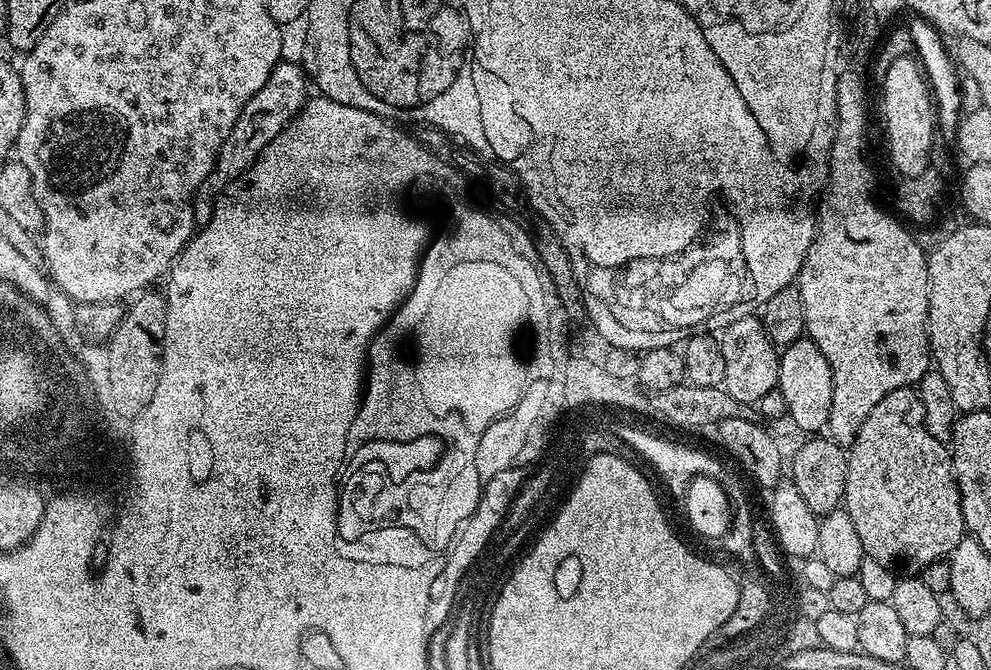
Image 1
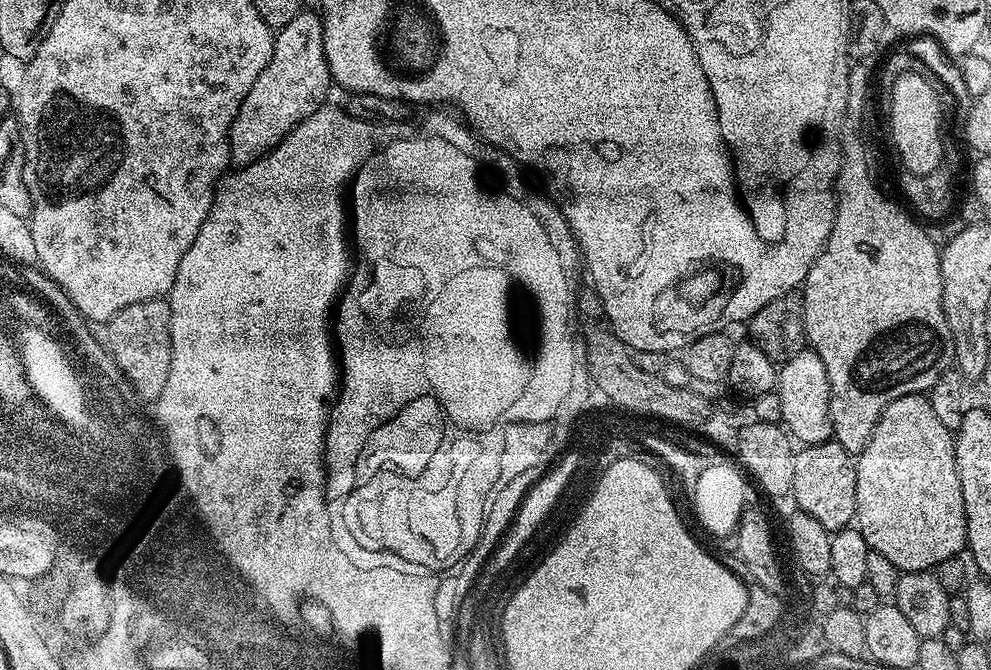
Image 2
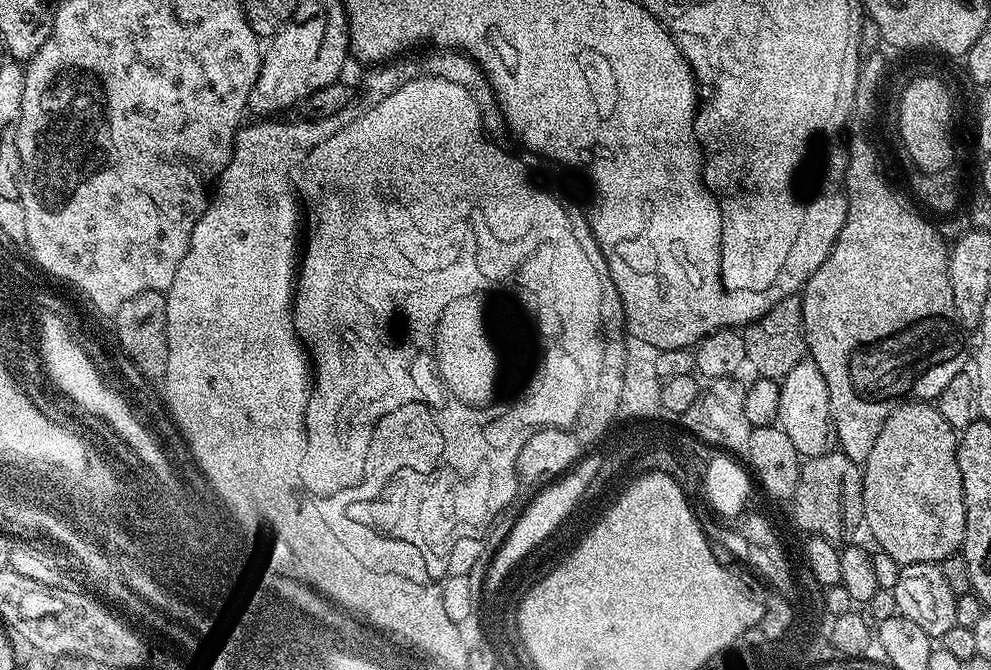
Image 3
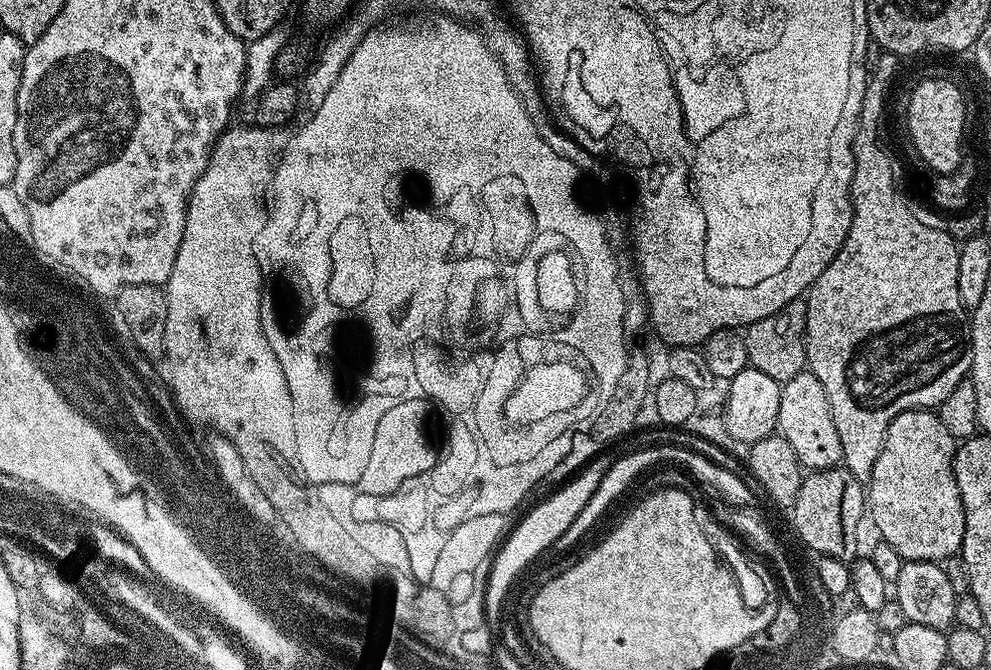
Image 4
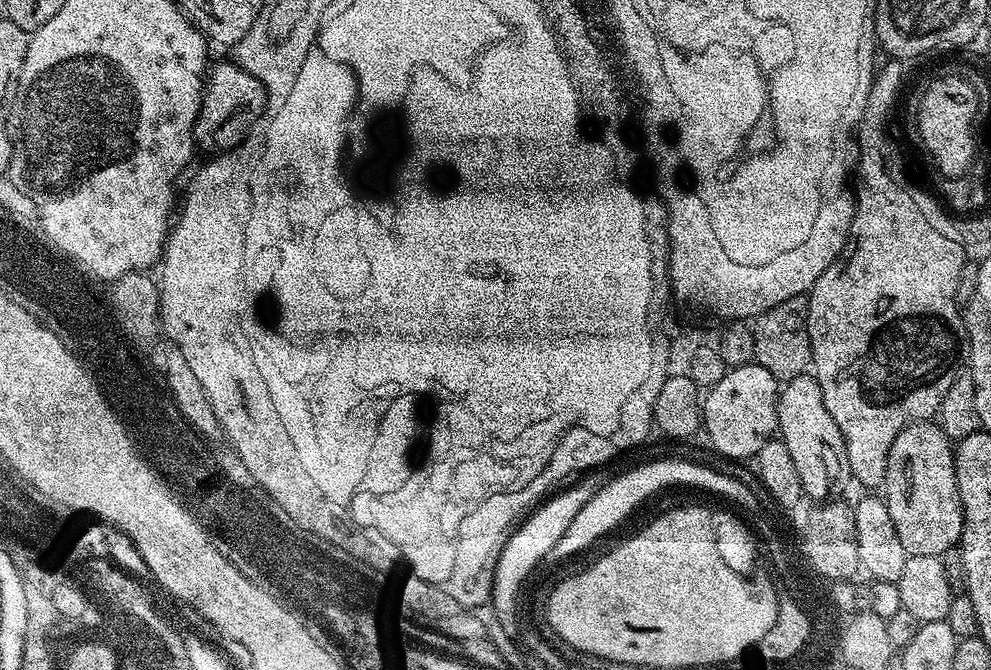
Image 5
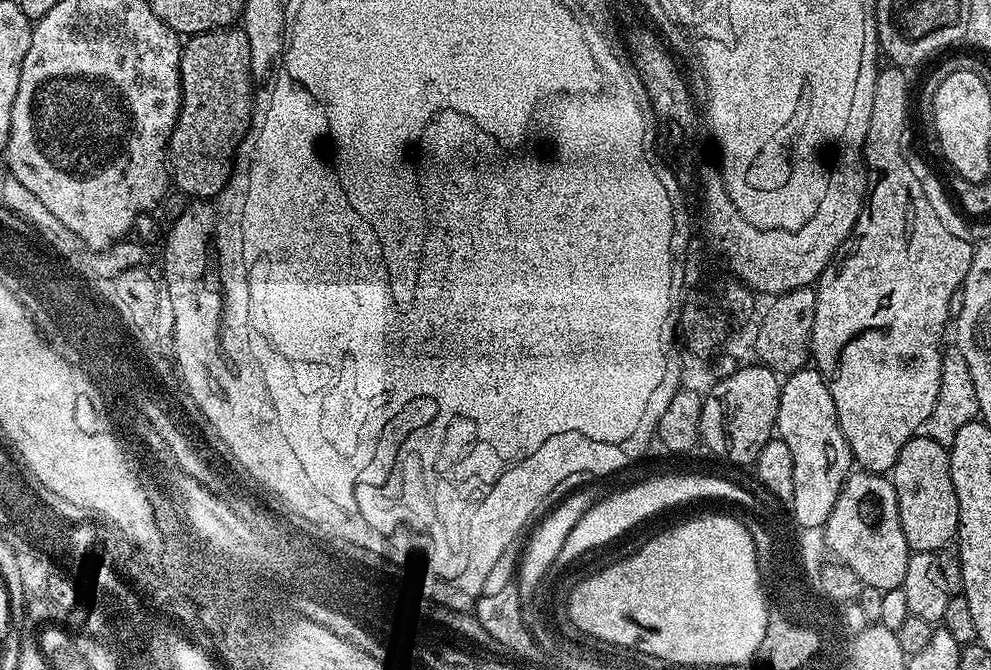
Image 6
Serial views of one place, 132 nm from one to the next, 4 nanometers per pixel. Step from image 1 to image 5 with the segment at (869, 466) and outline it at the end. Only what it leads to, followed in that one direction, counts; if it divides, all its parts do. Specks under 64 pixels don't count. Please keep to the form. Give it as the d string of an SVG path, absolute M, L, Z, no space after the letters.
M919 420L916 424L906 426L898 438L894 438L882 485L882 499L890 510L890 522L894 522L894 530L898 530L902 550L906 550L909 556L930 554L943 557L945 552L953 551L959 545L964 529L964 511L956 481L956 454L953 441L941 430L939 423Z

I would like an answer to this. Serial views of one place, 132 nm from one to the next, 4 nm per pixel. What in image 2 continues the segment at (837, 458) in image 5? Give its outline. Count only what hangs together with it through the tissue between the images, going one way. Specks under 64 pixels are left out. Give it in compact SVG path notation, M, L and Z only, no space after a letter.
M805 350L779 365L774 391L782 398L782 424L793 441L801 445L825 444L833 439L830 418L830 382L817 352Z

